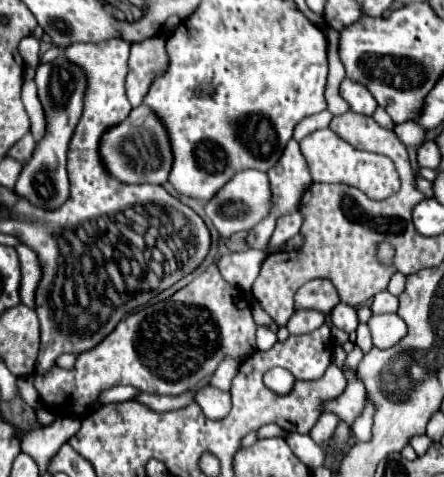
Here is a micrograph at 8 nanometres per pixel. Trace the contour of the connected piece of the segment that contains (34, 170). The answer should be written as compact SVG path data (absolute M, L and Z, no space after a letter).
M58 56L56 60L48 64L40 64L36 68L36 78L38 86L38 98L44 108L46 116L46 136L36 142L36 148L32 152L32 158L22 166L22 172L16 180L16 194L28 198L32 204L42 206L46 210L54 210L62 206L68 196L70 196L70 182L66 176L66 150L68 142L74 134L74 128L82 116L82 98L86 90L86 76L84 72L66 60L66 56Z

